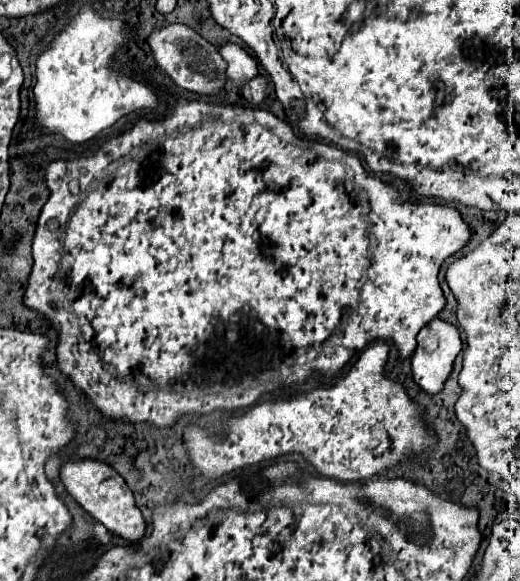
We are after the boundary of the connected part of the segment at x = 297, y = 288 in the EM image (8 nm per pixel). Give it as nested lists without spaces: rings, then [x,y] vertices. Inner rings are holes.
[[[179,101],[179,105],[175,107],[173,115],[167,117],[165,121],[159,121],[159,123],[149,123],[149,121],[139,121],[135,123],[135,127],[131,131],[127,131],[125,135],[121,137],[115,137],[111,141],[107,141],[93,157],[87,157],[87,159],[77,159],[77,161],[53,161],[49,167],[47,167],[47,187],[51,191],[51,197],[49,201],[45,203],[43,211],[41,211],[41,217],[39,217],[39,225],[37,225],[37,233],[35,233],[35,239],[33,239],[33,271],[31,271],[31,277],[29,277],[29,287],[25,289],[25,305],[47,315],[51,319],[51,323],[57,327],[59,331],[59,347],[57,347],[57,361],[59,361],[59,369],[79,387],[83,389],[89,399],[101,409],[103,415],[111,417],[111,419],[125,419],[125,421],[131,421],[131,423],[143,423],[143,421],[151,421],[155,423],[157,427],[169,427],[177,421],[179,415],[183,413],[199,413],[199,415],[207,415],[211,411],[220,412],[233,412],[238,409],[249,407],[253,403],[259,401],[259,397],[251,397],[247,393],[251,393],[251,389],[263,389],[263,391],[271,391],[271,389],[281,389],[281,387],[287,387],[287,385],[299,385],[303,381],[307,381],[309,377],[313,375],[325,375],[325,377],[331,377],[335,373],[341,371],[343,365],[347,365],[347,361],[351,361],[351,357],[355,357],[357,353],[361,353],[365,347],[369,347],[371,343],[375,343],[377,339],[379,341],[391,341],[397,345],[399,349],[399,355],[401,359],[405,357],[411,357],[415,347],[417,347],[417,333],[421,331],[421,327],[425,327],[433,317],[437,317],[437,313],[443,309],[445,305],[445,297],[443,297],[443,291],[439,287],[439,281],[437,281],[437,273],[439,273],[439,267],[441,263],[451,257],[453,253],[457,253],[467,241],[469,241],[469,227],[467,223],[461,219],[461,215],[453,209],[453,207],[443,207],[443,205],[435,205],[435,203],[429,203],[429,201],[421,201],[421,203],[415,203],[409,195],[405,193],[399,193],[395,191],[391,185],[375,179],[375,177],[369,177],[367,170],[362,165],[360,159],[353,153],[348,153],[339,149],[335,146],[324,144],[323,141],[309,141],[309,139],[297,136],[297,133],[293,130],[289,122],[285,120],[277,119],[273,113],[269,111],[263,111],[263,109],[243,109],[243,107],[231,107],[231,105],[211,105],[211,103],[199,103],[199,101]],[[183,117],[209,117],[205,119],[199,127],[193,127],[193,129],[185,129],[183,127]],[[131,151],[133,155],[129,155],[129,159],[125,161],[125,153]],[[115,163],[115,173],[111,177],[111,181],[107,179],[99,179],[97,181],[97,175],[93,171],[101,171],[103,167],[109,167]],[[71,181],[77,181],[79,187],[81,187],[81,195],[73,195],[71,189],[69,189],[69,183]]]

